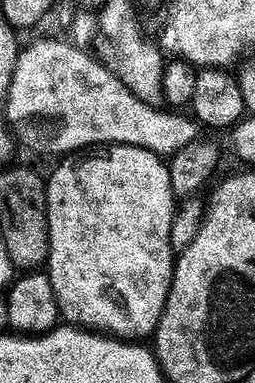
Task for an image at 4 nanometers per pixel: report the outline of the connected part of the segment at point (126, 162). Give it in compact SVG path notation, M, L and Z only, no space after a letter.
M104 144L88 148L60 157L55 171L45 178L47 187L47 223L49 224L49 253L45 263L45 273L53 284L55 299L64 323L82 326L88 330L102 332L124 340L147 340L152 337L161 320L161 312L165 308L165 300L171 287L171 271L173 269L173 251L169 240L169 228L173 224L173 216L177 209L177 199L170 190L168 163L160 155L149 152L145 148L126 146L125 144Z

